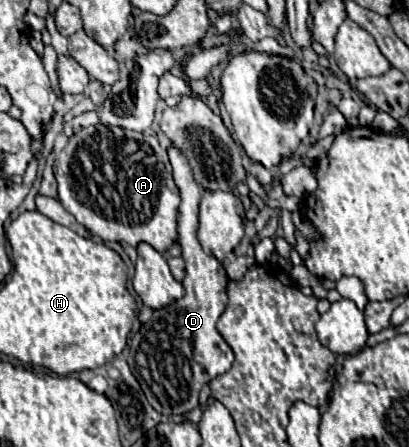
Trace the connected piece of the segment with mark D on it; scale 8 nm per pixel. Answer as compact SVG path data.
M170 146L168 154L174 170L174 180L182 196L178 218L178 242L182 246L182 258L186 262L186 276L182 280L186 294L184 298L172 302L164 310L156 310L150 322L142 324L142 342L138 344L138 350L130 350L128 364L134 378L140 382L150 406L158 414L174 416L198 408L202 386L210 384L214 376L222 376L222 372L230 370L234 362L234 352L230 352L230 346L216 330L216 322L228 304L228 276L224 272L224 266L220 266L220 262L214 256L208 256L196 238L198 202L202 196L202 188L194 182L192 170L182 152Z

